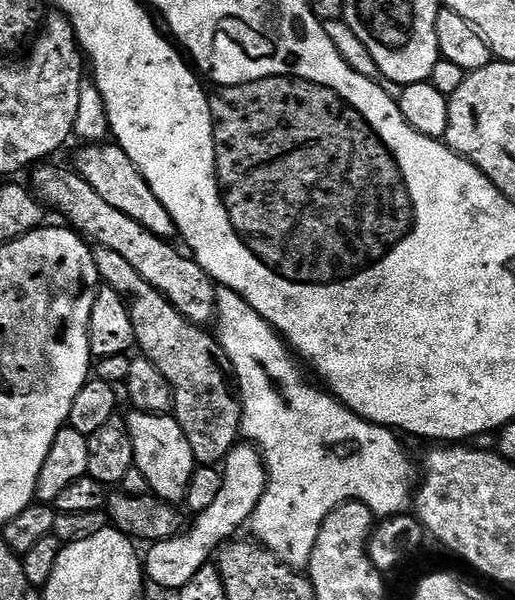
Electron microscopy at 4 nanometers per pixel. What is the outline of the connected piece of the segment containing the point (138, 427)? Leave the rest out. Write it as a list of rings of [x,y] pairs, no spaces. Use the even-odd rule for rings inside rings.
[[[130,412],[124,418],[132,448],[134,449],[134,465],[144,472],[149,493],[164,502],[182,504],[186,501],[188,484],[192,480],[195,468],[192,448],[180,428],[180,424],[170,414],[140,414]]]

